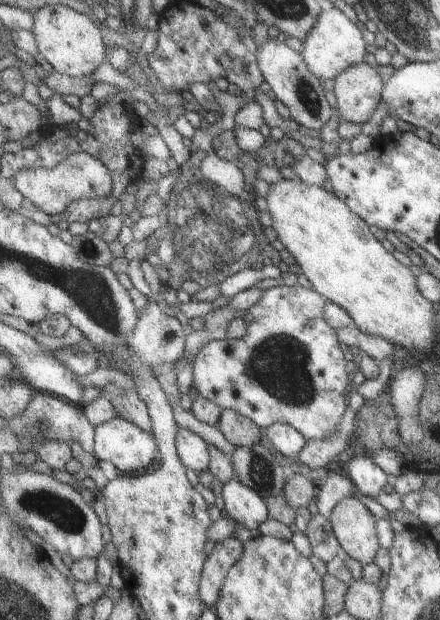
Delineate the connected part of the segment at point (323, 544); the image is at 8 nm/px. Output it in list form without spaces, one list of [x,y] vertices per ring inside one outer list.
[[[321,512],[310,516],[308,525],[303,531],[311,543],[311,553],[324,563],[334,559],[342,551],[336,535],[332,533],[332,525],[327,514]]]

